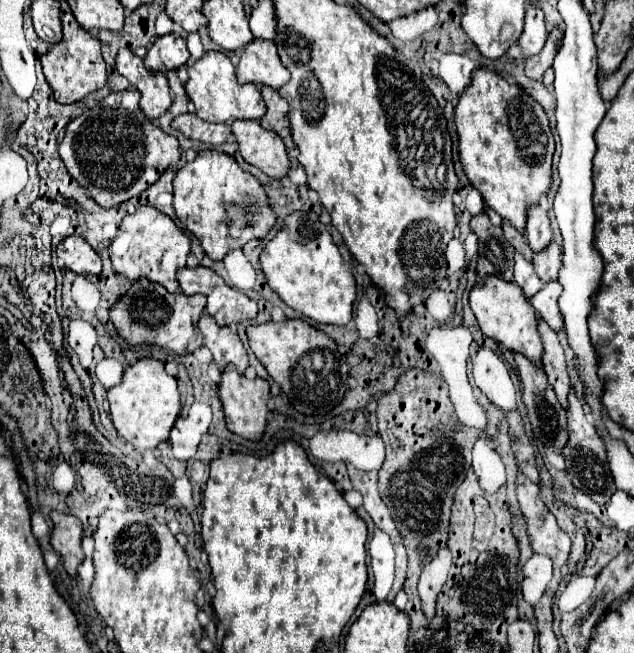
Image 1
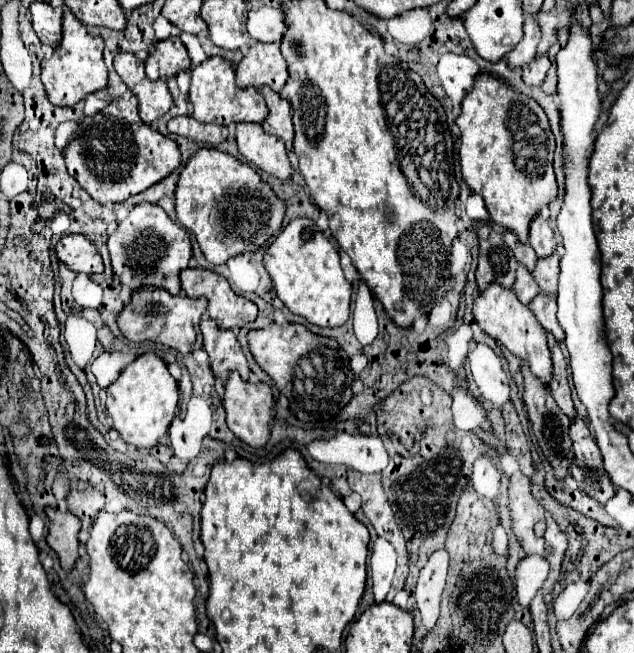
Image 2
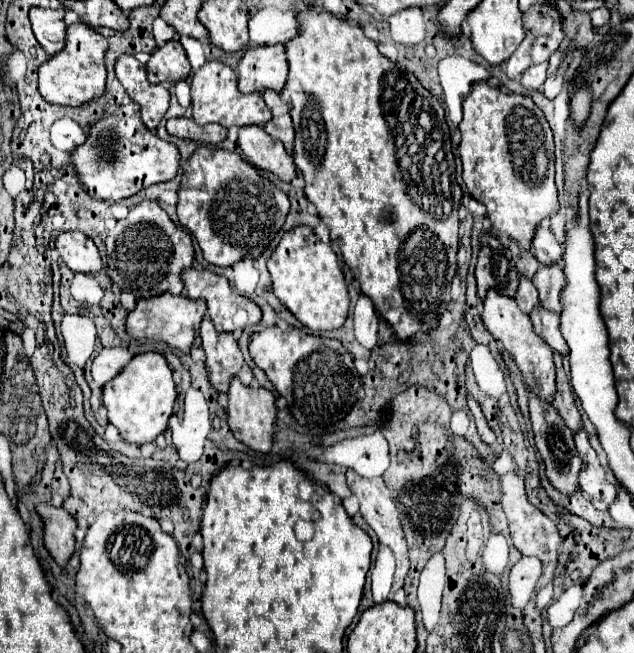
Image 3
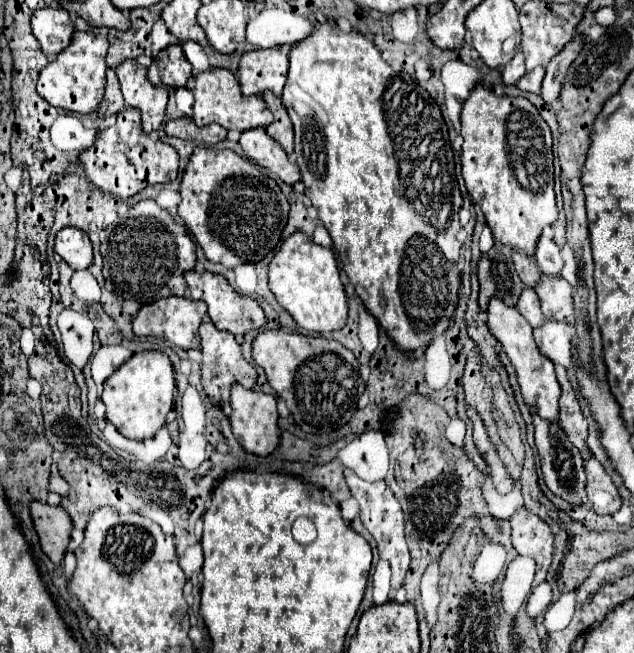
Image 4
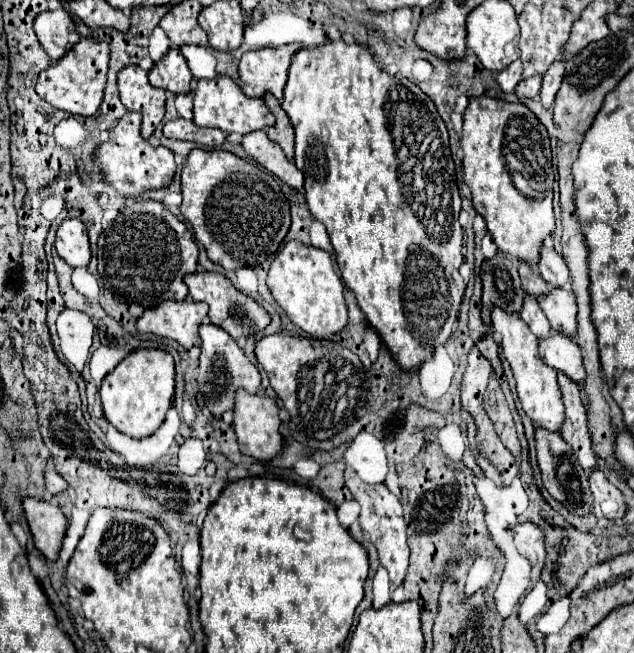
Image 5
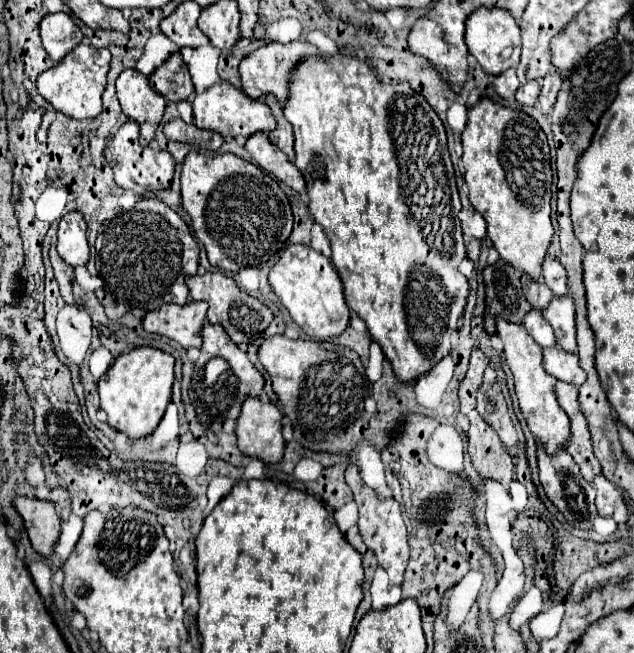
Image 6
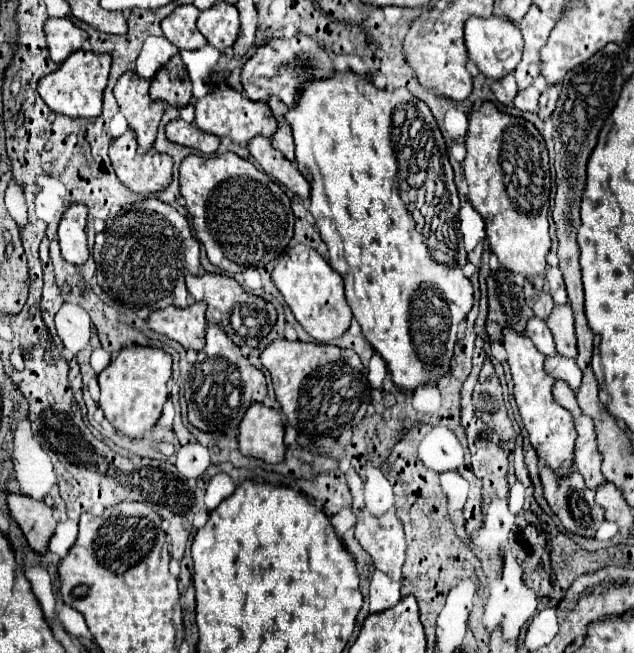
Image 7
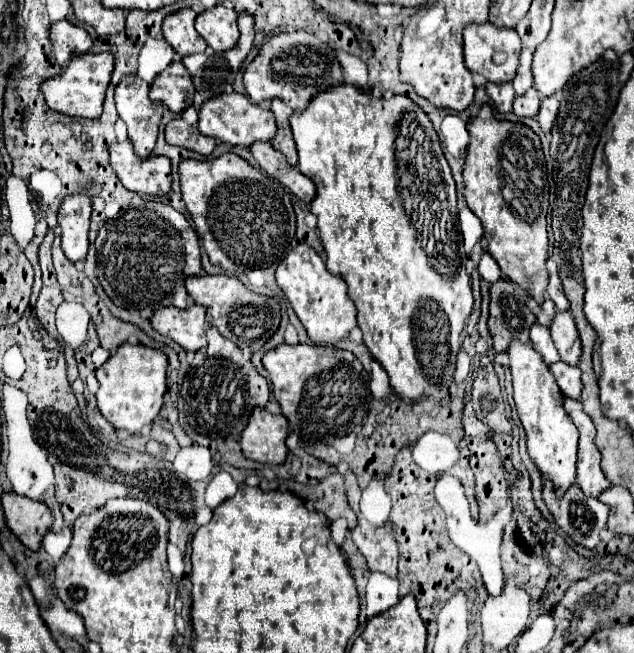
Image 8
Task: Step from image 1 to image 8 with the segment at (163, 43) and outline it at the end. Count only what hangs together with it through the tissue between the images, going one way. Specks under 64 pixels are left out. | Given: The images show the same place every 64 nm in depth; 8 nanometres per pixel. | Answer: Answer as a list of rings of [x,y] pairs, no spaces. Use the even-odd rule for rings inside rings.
[[[180,62],[170,64],[164,72],[156,76],[156,80],[150,86],[150,100],[162,102],[168,110],[176,114],[184,112],[192,104],[192,98],[192,80],[188,76],[188,70]]]

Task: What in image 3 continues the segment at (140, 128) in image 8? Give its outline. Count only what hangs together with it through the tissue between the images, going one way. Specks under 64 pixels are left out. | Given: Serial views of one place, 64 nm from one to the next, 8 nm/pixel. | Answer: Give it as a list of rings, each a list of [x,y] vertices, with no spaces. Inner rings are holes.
[[[120,56],[116,62],[116,76],[130,100],[140,106],[144,126],[154,132],[168,110],[168,88],[164,84],[150,84],[146,80],[146,68],[134,56]]]

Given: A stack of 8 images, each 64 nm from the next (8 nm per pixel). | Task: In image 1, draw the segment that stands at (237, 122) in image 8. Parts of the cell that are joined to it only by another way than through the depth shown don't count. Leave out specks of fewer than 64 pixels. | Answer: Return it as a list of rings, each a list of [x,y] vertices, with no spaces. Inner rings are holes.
[[[208,52],[204,58],[200,58],[198,62],[190,64],[188,68],[188,84],[186,84],[186,94],[192,100],[192,104],[196,106],[196,116],[206,120],[206,122],[232,122],[232,120],[260,120],[266,112],[266,104],[260,96],[260,90],[254,84],[238,84],[236,82],[236,74],[234,74],[234,66],[230,62],[228,56],[224,56],[222,52]]]

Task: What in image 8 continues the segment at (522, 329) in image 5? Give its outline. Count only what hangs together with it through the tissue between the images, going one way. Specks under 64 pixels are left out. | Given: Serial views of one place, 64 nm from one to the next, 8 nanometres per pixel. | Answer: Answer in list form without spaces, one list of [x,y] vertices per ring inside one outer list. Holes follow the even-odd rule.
[[[518,340],[510,342],[510,370],[514,384],[514,402],[518,418],[526,430],[526,448],[528,456],[540,470],[540,474],[554,484],[558,496],[576,482],[576,452],[578,452],[578,432],[572,426],[562,402],[562,392],[550,372],[542,362],[542,356],[532,348],[532,344],[522,344]]]

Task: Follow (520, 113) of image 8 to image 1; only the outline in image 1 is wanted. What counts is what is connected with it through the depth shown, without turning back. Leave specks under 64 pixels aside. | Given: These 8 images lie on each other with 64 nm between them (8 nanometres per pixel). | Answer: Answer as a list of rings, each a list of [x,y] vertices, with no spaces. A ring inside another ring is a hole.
[[[552,30],[544,48],[536,54],[536,56],[530,56],[524,60],[524,74],[532,80],[542,80],[542,74],[552,66],[552,60],[558,52],[556,48],[556,40],[562,38],[562,30]]]

